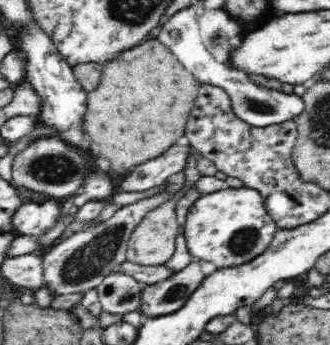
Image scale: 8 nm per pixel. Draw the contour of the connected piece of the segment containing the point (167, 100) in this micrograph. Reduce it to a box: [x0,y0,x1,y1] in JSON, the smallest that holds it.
[82,39,200,179]

